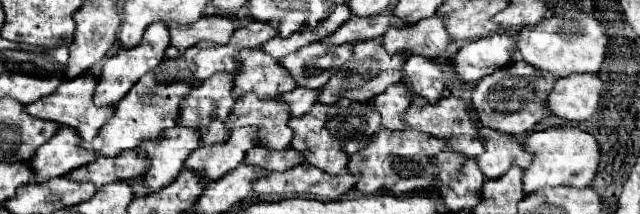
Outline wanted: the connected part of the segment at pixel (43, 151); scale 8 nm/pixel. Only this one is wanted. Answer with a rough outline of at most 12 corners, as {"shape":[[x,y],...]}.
{"shape":[[63,126],[37,148],[35,182],[65,176],[97,158],[77,130]]}

